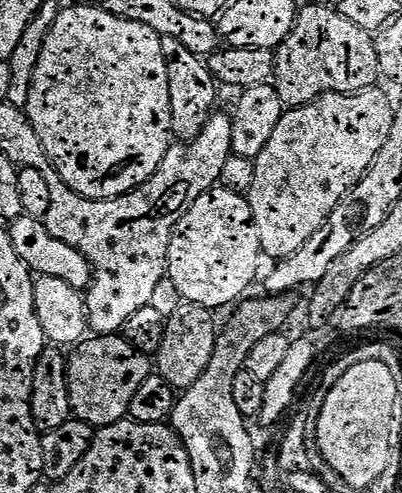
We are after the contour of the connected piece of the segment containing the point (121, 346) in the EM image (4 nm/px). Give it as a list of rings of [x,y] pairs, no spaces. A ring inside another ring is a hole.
[[[119,334],[89,338],[72,351],[67,360],[71,414],[96,429],[117,423],[129,414],[135,393],[149,375],[149,356],[135,351]]]

